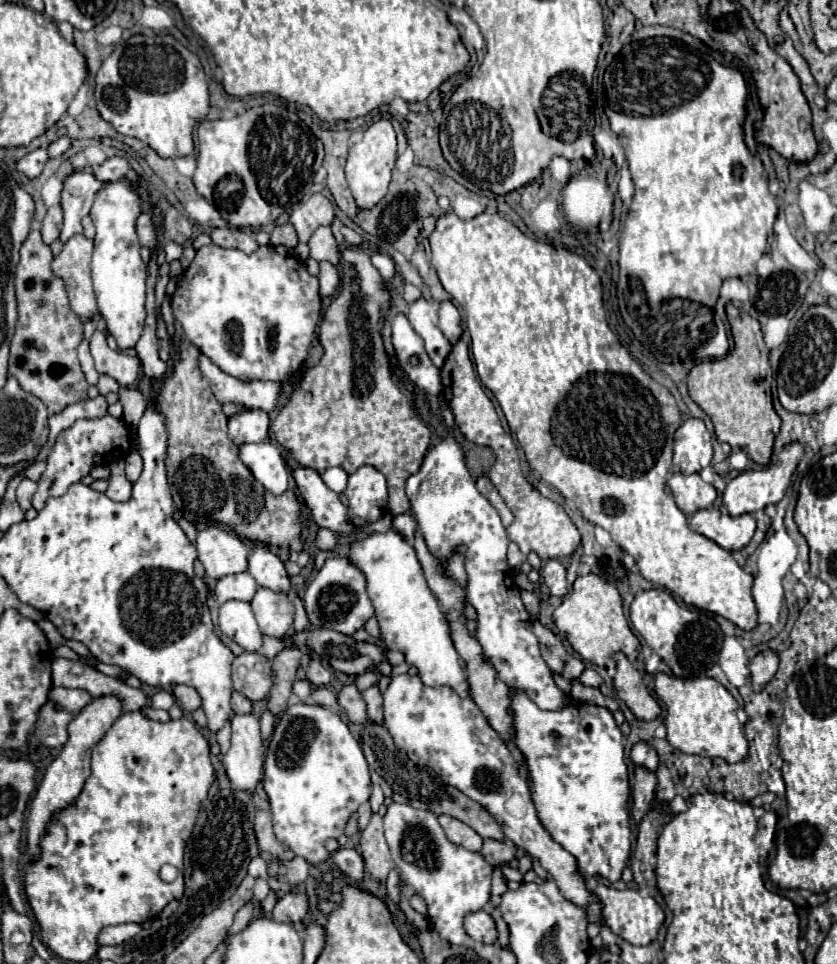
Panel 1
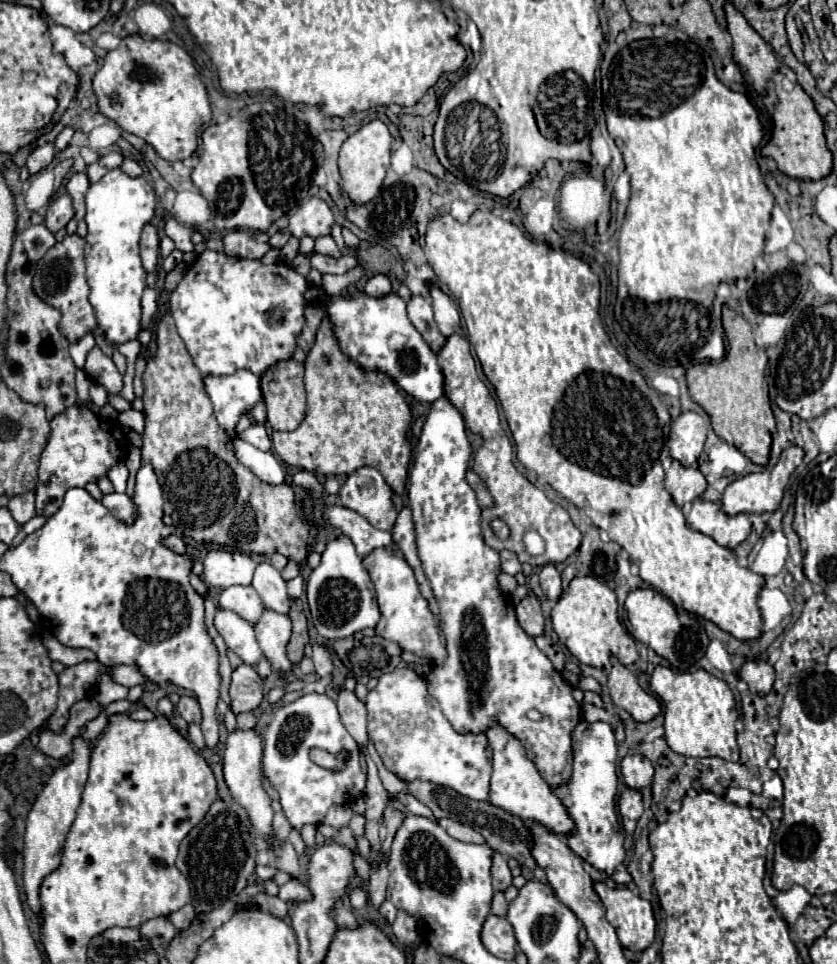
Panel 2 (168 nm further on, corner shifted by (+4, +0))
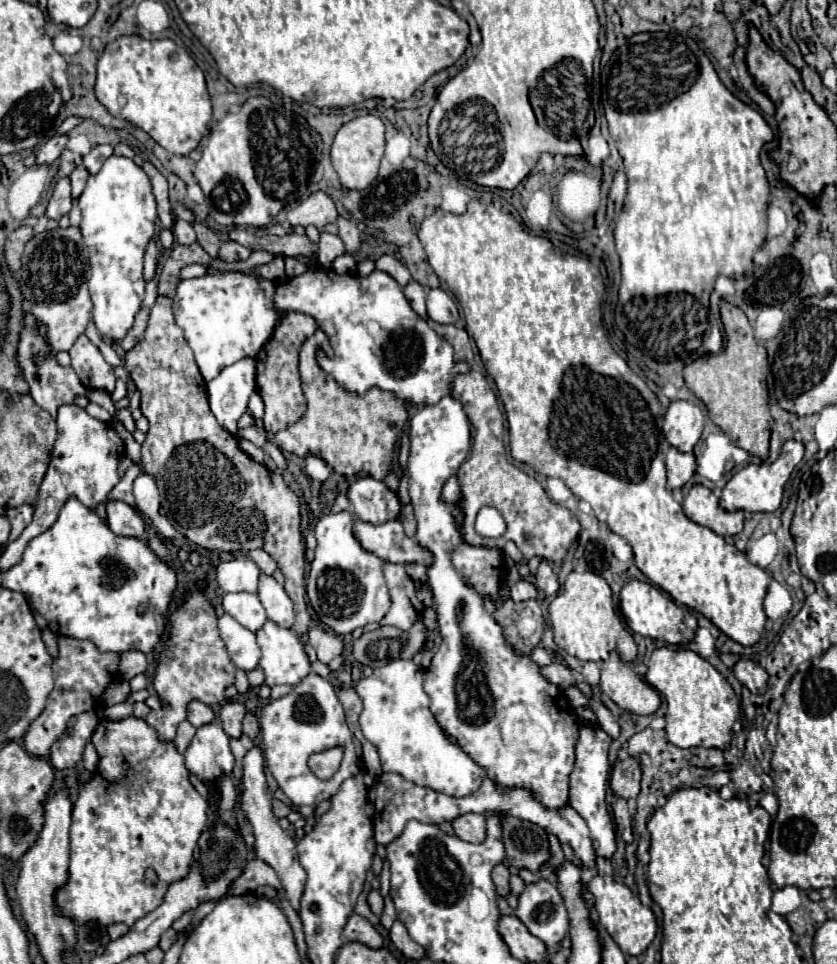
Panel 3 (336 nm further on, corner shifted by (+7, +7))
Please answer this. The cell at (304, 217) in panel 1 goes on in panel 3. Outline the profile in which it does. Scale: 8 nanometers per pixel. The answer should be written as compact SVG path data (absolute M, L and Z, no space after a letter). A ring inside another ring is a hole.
M322 191L312 193L296 209L288 211L288 223L292 227L316 225L318 229L322 229L326 223L336 223L336 219L338 219L338 211L334 201Z

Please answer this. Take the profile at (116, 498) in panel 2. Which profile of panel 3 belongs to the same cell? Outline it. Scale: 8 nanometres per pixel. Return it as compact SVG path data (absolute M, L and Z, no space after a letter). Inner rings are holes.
M108 501L108 527L122 537L136 537L140 541L148 541L148 533L144 521L134 513L134 509L122 501Z

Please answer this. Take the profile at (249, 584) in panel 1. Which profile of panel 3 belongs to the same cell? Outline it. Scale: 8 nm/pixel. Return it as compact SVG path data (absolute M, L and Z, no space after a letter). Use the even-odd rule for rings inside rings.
M228 593L224 595L224 611L234 617L242 627L256 633L266 623L266 611L254 593Z

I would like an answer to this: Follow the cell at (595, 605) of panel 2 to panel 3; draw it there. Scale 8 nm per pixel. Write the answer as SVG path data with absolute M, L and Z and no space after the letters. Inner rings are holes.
M572 571L566 577L566 583L558 591L556 599L550 603L548 613L554 631L554 641L568 655L574 655L582 661L600 661L608 659L610 651L618 647L620 659L624 659L624 663L634 661L638 647L634 645L634 639L626 625L614 613L612 590L604 577L590 571Z

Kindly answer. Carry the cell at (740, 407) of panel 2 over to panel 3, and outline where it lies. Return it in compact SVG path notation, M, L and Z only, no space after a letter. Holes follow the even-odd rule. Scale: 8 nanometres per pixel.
M722 301L720 315L726 333L724 351L706 359L696 359L690 365L686 365L684 381L686 387L706 405L710 419L732 439L734 445L742 447L750 455L766 459L769 456L772 421L766 387L768 361L758 359L760 347L754 339L754 329L742 309L728 301Z

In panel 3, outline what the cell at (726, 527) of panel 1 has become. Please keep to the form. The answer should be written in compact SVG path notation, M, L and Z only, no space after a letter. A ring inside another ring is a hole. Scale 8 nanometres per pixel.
M696 483L684 495L684 513L698 525L712 529L716 535L734 537L742 531L744 511L726 511L718 505L718 497L704 485Z

